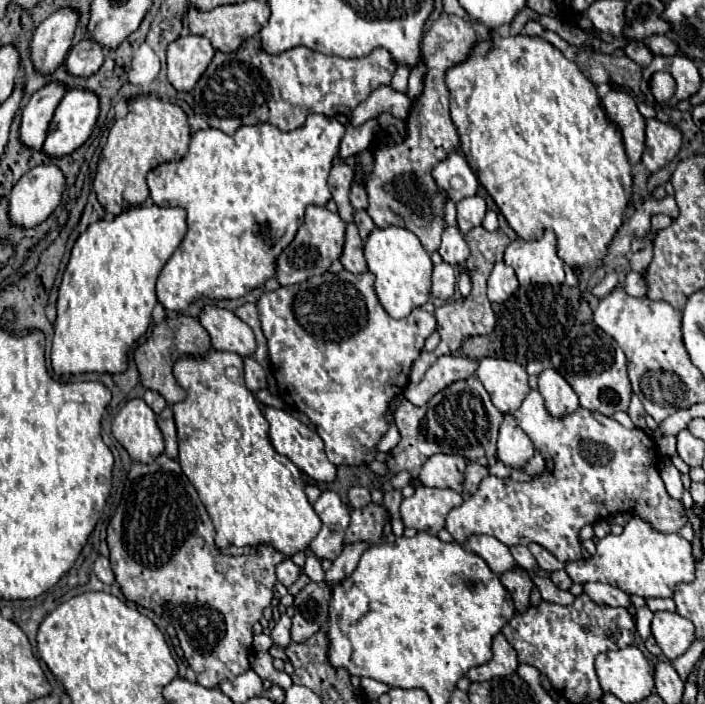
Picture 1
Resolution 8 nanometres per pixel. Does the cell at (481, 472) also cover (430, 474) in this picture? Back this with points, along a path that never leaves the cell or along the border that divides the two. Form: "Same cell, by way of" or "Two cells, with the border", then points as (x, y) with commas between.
Two cells, with the border (465, 496), (464, 470), (466, 469), (468, 462)

